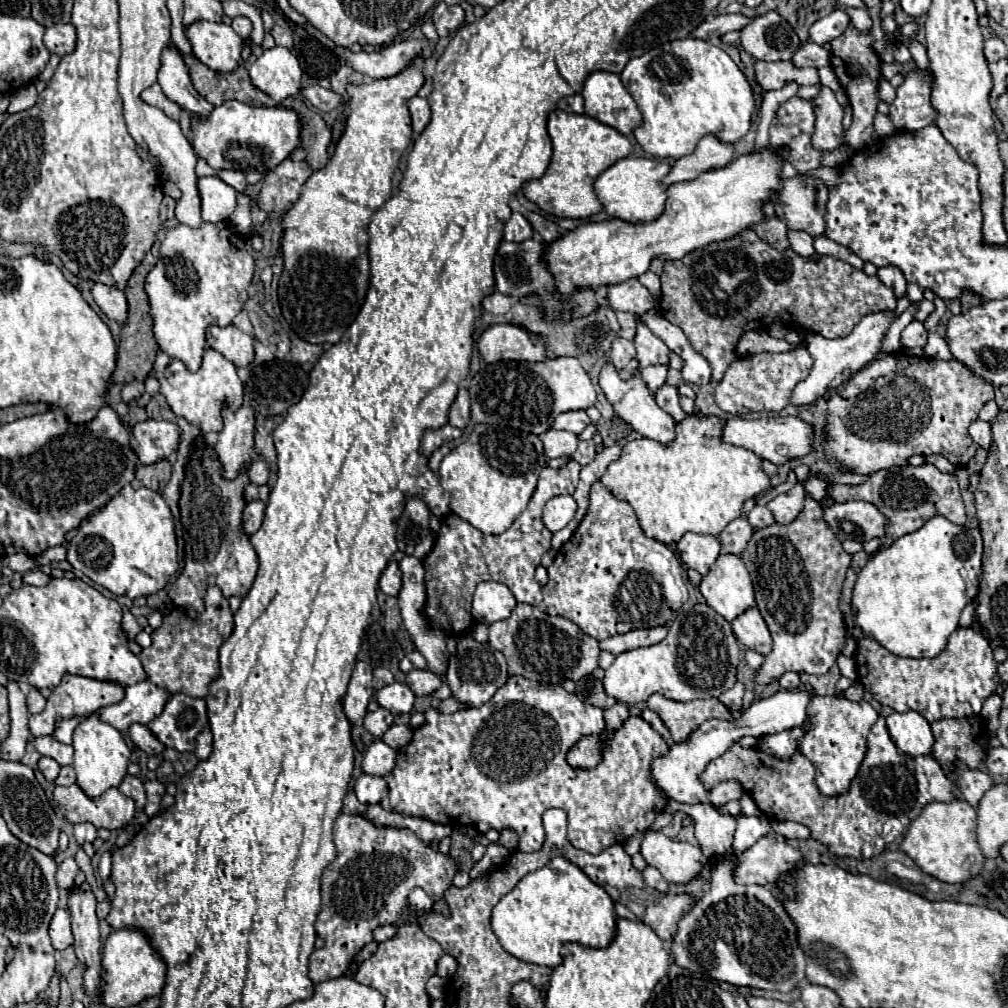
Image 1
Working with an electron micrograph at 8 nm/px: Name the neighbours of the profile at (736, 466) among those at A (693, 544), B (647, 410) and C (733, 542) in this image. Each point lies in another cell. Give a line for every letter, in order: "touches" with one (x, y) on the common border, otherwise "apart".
A: touches (696, 533)
B: touches (661, 441)
C: touches (729, 523)

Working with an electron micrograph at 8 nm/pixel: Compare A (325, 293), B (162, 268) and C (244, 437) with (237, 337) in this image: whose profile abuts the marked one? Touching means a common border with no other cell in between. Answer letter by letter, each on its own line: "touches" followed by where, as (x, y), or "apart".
A: apart
B: touches (216, 325)
C: apart

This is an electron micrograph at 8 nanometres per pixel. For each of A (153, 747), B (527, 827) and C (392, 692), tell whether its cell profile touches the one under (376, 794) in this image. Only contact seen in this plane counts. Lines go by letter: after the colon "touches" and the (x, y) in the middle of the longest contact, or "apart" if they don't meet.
A: apart
B: touches (388, 788)
C: apart

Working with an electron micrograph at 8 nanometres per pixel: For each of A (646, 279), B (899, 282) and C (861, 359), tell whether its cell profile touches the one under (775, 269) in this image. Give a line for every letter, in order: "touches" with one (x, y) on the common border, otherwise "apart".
A: touches (660, 285)
B: touches (886, 286)
C: touches (852, 328)

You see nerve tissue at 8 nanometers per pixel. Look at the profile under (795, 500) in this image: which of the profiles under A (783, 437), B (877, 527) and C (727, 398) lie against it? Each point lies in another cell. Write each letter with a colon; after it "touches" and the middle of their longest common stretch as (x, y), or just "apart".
A: apart
B: apart
C: apart

